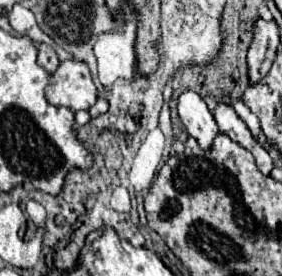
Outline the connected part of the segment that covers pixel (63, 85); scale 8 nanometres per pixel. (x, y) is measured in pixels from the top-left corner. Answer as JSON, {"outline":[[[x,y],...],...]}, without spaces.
{"outline":[[[63,61],[55,73],[51,73],[45,89],[47,101],[55,107],[67,107],[73,111],[89,109],[97,101],[97,89],[91,79],[89,67],[83,61]]]}

